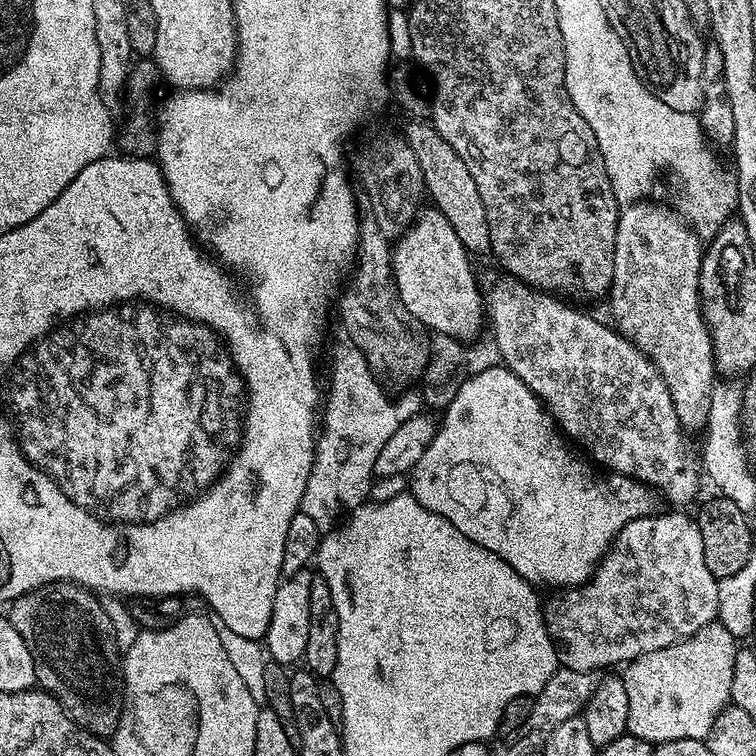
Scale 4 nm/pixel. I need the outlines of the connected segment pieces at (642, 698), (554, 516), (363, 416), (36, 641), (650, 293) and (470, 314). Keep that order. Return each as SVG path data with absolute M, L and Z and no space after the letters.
M664 648L650 650L650 654L642 654L624 670L622 679L630 702L628 732L654 746L671 740L707 741L714 726L714 718L732 698L730 682L734 682L734 672L684 672L684 656L668 656L668 651Z
M495 366L482 370L481 373L478 373L470 380L470 388L471 386L472 397L469 398L468 404L456 402L447 409L448 440L443 440L443 438L432 440L430 446L426 446L424 457L420 459L419 465L412 469L410 473L410 479L412 479L410 495L418 502L422 502L422 506L426 506L426 510L441 516L451 528L466 534L466 538L470 538L470 542L490 550L490 554L498 554L498 558L502 558L502 562L506 562L523 580L527 580L533 586L557 584L557 589L567 590L579 588L580 585L588 583L596 573L596 567L600 565L600 559L608 553L612 543L616 541L616 536L622 530L622 526L626 526L630 521L637 520L643 516L653 515L657 511L657 493L649 488L648 485L637 480L631 480L629 476L605 474L603 471L593 467L591 463L588 463L589 465L583 464L571 452L573 449L566 443L565 437L560 429L556 427L556 422L552 419L548 409L528 389L526 382L522 382L522 378L518 378L510 369L503 366Z
M350 342L343 343L336 344L332 348L332 386L328 392L326 390L326 399L322 404L322 424L328 427L328 432L368 432L368 436L380 436L380 440L384 440L384 436L390 436L388 432L394 434L394 430L398 430L400 424L406 422L421 411L421 401L414 391L414 393L406 393L395 404L384 393L384 388L380 385L383 384L381 377L377 376L371 366L368 365L364 357L364 352L358 350L358 346L354 346Z
M60 581L21 593L8 606L6 615L30 651L37 685L57 697L80 728L102 738L111 735L120 720L123 708L123 673L119 668L120 649L115 642L109 609L104 608L99 600L101 599L95 593L79 584Z
M648 203L627 205L618 218L618 234L614 246L614 282L610 293L611 323L621 336L656 367L670 390L680 425L689 433L699 433L708 425L710 398L718 376L716 361L712 358L712 339L700 309L698 274L702 240L675 211L667 212L664 208L655 208Z
M431 206L425 207L416 217L415 223L395 241L391 266L396 289L402 306L406 306L406 310L418 318L421 329L435 335L448 335L459 342L475 341L472 339L479 334L480 327L486 324L486 307L481 285L476 285L471 262L470 254L462 246L458 234L454 234L450 222L446 222L444 215Z

